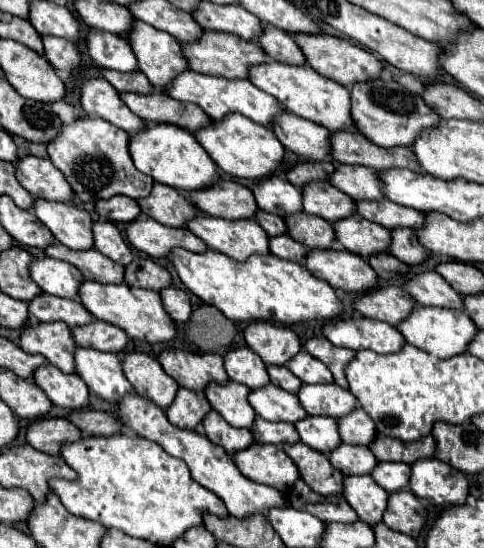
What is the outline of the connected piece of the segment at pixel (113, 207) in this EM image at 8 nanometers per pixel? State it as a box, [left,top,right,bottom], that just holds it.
[94,196,142,222]

